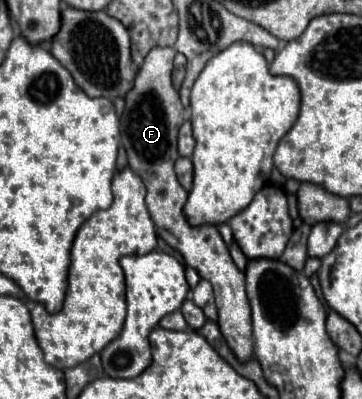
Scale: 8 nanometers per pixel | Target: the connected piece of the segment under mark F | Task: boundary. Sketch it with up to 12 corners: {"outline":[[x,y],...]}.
{"outline":[[153,47],[121,143],[157,235],[215,291],[219,329],[253,357],[245,273],[215,225],[191,225],[175,175],[175,51]]}

